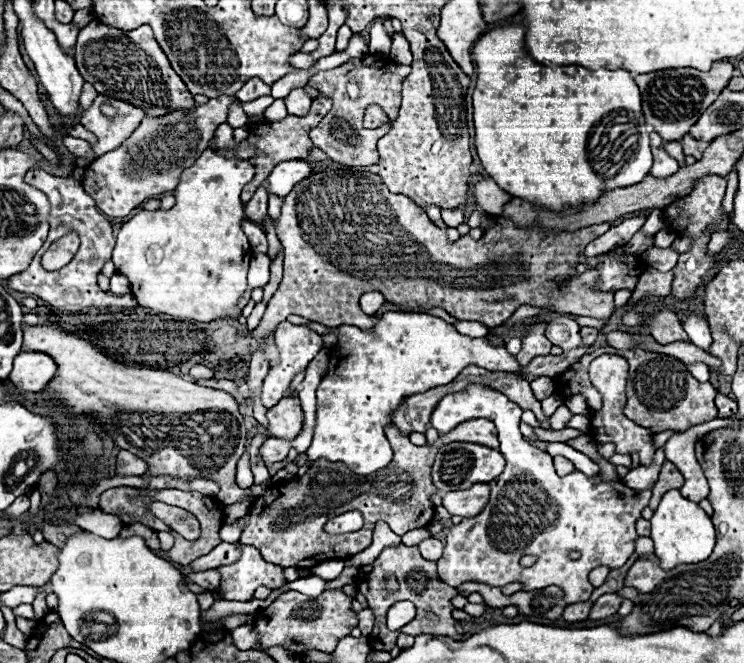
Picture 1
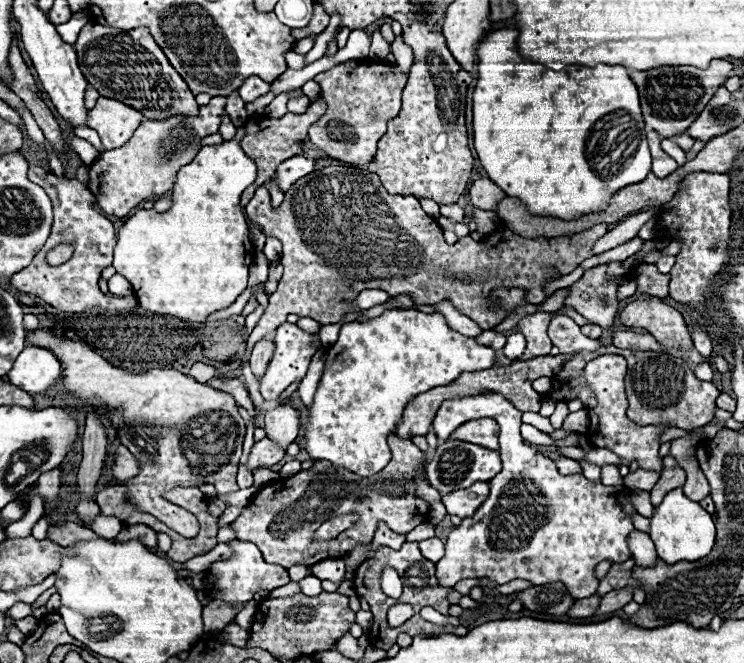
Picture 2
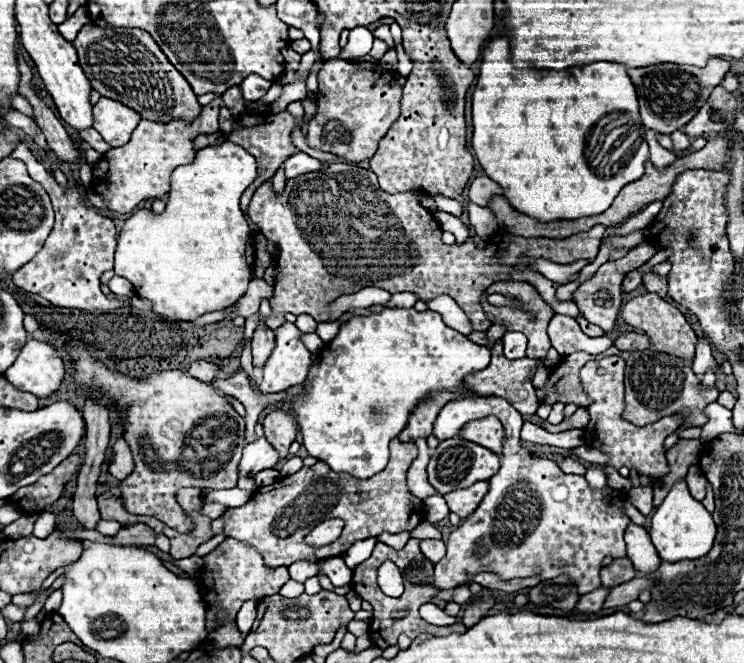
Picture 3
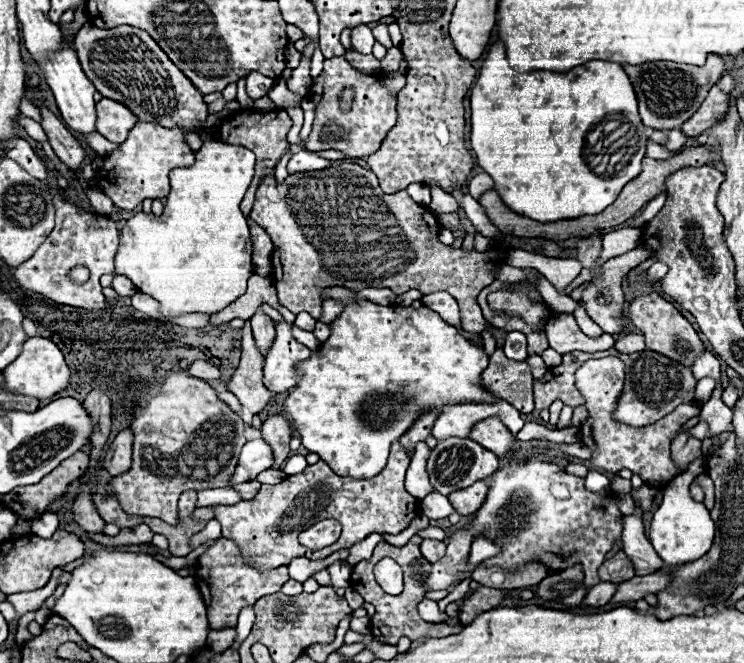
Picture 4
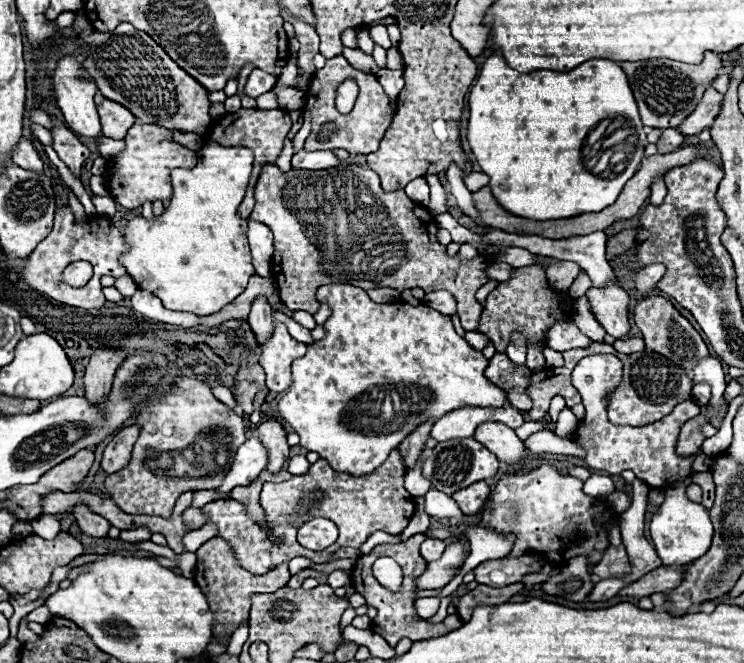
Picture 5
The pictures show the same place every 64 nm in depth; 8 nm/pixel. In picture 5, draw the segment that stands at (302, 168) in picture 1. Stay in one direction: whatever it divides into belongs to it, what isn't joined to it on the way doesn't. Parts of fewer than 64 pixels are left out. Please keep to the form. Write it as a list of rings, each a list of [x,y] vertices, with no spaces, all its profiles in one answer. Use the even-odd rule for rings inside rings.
[[[300,150],[298,154],[292,156],[292,168],[324,170],[324,168],[334,168],[340,164],[342,164],[342,160],[332,150],[314,150],[314,152]]]

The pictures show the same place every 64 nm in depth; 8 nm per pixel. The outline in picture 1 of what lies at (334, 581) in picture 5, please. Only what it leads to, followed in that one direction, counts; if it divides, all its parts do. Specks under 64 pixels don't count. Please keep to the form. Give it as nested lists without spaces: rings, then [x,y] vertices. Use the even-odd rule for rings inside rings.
[[[326,560],[312,568],[312,574],[324,578],[324,580],[336,580],[344,570],[344,560]]]

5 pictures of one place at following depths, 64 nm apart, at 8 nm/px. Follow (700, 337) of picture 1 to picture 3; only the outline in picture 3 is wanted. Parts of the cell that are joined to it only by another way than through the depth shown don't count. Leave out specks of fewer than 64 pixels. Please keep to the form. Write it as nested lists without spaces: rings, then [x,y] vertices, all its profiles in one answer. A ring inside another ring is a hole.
[[[700,340],[696,346],[696,358],[692,364],[692,370],[696,372],[696,376],[702,376],[706,370],[716,370],[718,362],[712,356],[712,348],[706,340]]]

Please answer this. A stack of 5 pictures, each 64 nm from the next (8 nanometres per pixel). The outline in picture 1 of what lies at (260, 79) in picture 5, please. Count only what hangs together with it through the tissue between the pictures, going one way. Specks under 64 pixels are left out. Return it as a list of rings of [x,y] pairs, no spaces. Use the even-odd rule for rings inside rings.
[[[252,78],[252,80],[248,80],[248,82],[240,88],[240,92],[236,92],[236,98],[238,98],[240,102],[250,102],[250,100],[256,100],[256,98],[268,96],[268,94],[270,94],[270,86],[264,84],[262,80]]]

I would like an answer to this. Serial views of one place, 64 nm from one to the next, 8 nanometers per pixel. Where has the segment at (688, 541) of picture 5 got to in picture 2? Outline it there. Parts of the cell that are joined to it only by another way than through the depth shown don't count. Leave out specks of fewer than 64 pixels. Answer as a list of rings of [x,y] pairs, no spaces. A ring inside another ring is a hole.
[[[674,488],[664,496],[662,504],[654,510],[654,516],[650,518],[650,536],[656,544],[658,556],[666,564],[676,564],[680,560],[696,562],[710,554],[716,538],[716,528],[712,516],[698,502],[684,496],[682,488]]]

